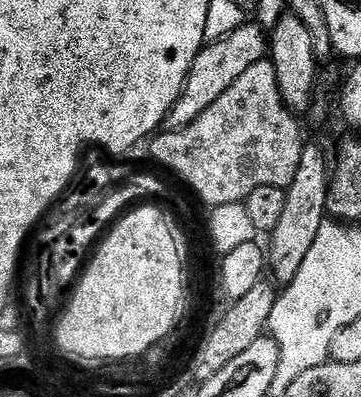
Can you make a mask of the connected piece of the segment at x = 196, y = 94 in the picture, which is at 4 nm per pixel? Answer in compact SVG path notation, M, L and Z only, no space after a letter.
M257 23L241 25L232 35L228 35L219 41L211 41L196 55L196 59L190 68L190 74L186 76L186 85L182 88L178 101L170 109L164 125L167 130L177 131L191 125L197 117L204 115L252 63L260 63L268 57L268 33Z

